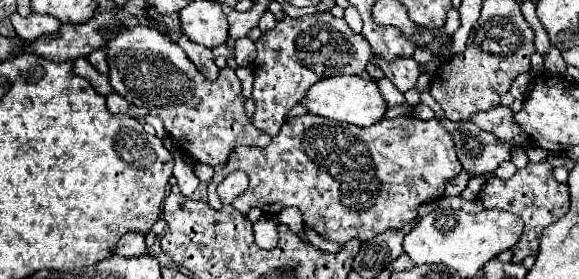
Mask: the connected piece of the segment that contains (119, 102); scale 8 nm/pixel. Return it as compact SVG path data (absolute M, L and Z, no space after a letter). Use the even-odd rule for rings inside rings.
M110 93L110 97L106 97L106 103L108 103L110 113L114 113L114 115L116 113L126 113L126 115L130 115L134 119L138 119L138 117L144 115L144 109L130 105L124 97L118 97L118 93Z

